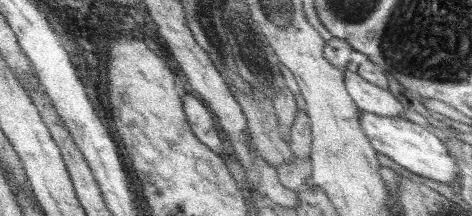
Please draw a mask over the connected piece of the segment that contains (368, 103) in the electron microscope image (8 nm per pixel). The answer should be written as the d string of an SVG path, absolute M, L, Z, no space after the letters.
M345 69L345 85L359 110L390 118L404 117L405 106L389 90L366 82L358 73Z

